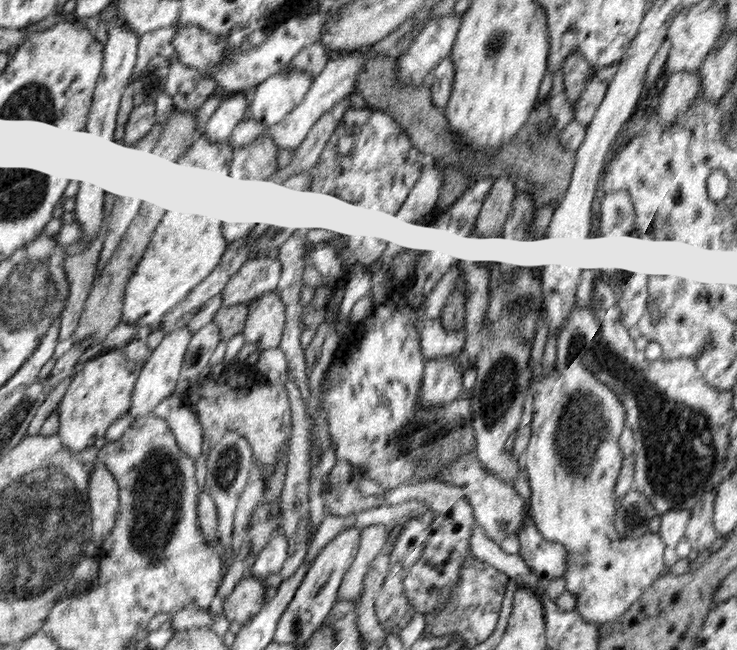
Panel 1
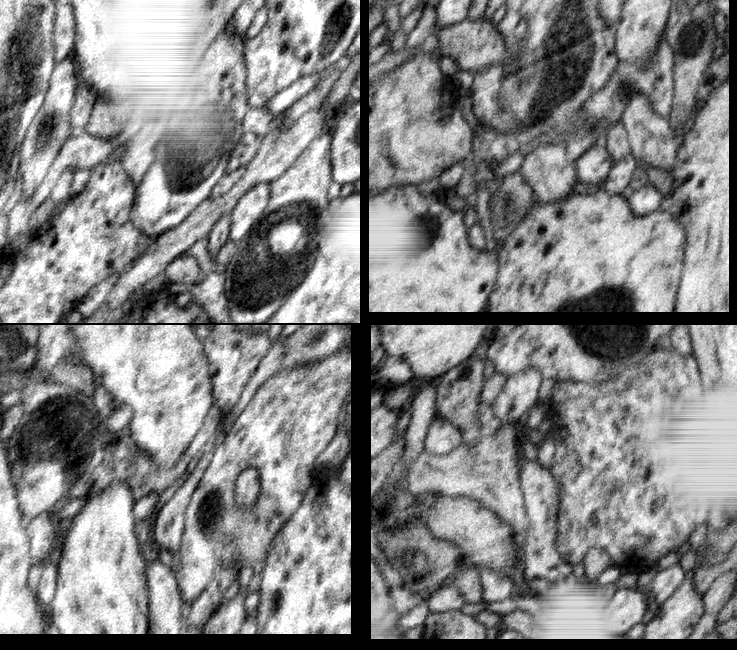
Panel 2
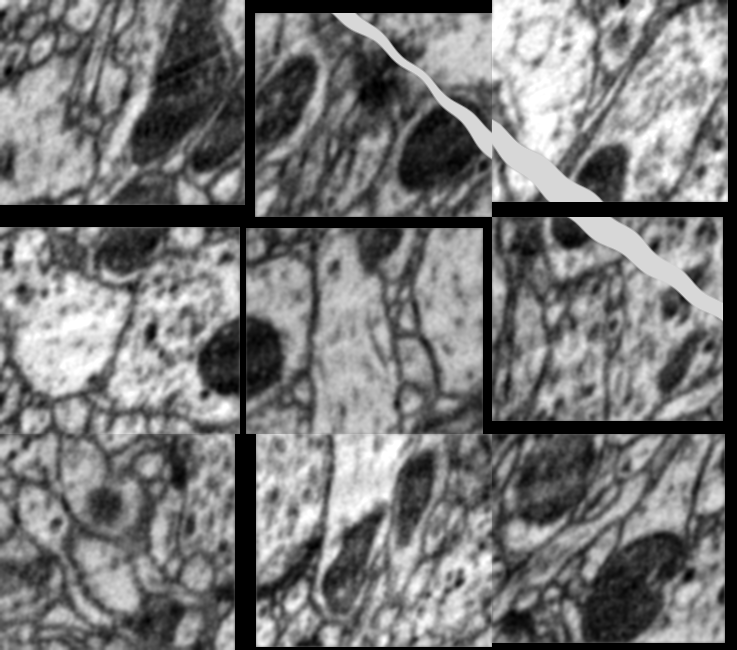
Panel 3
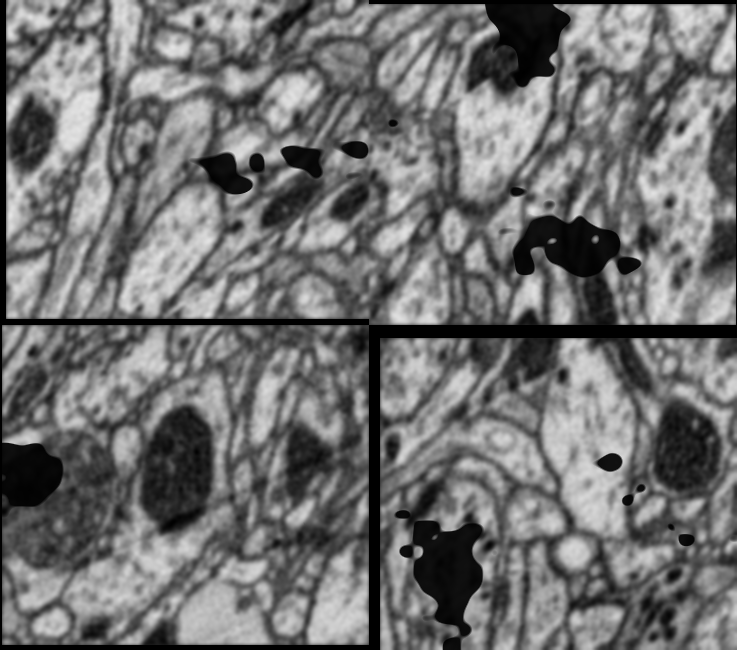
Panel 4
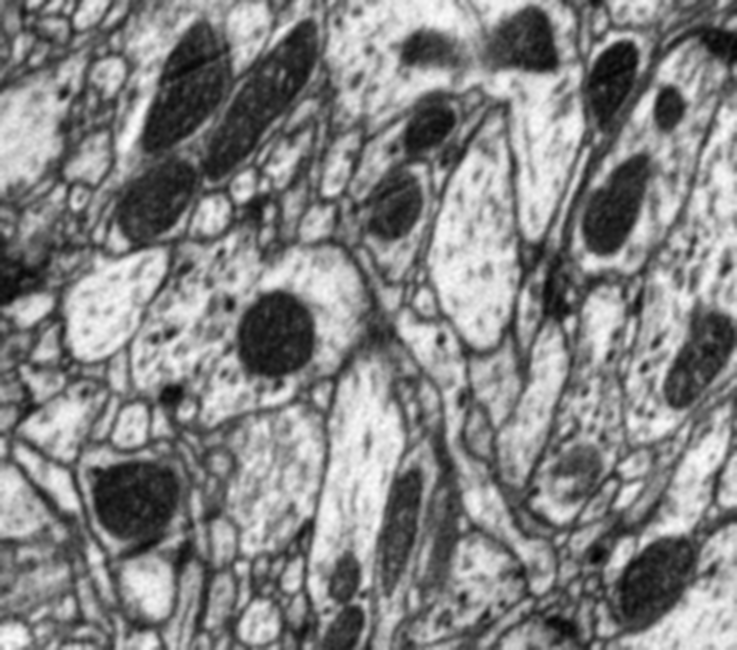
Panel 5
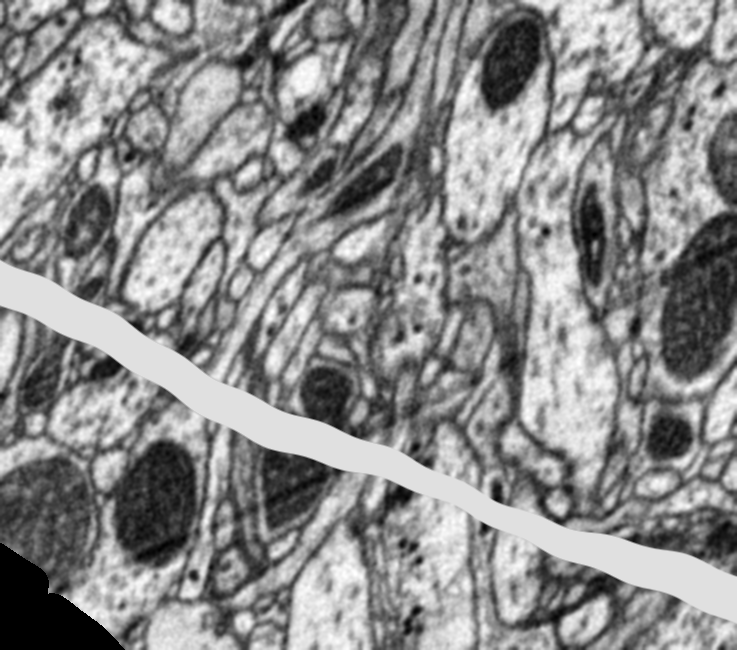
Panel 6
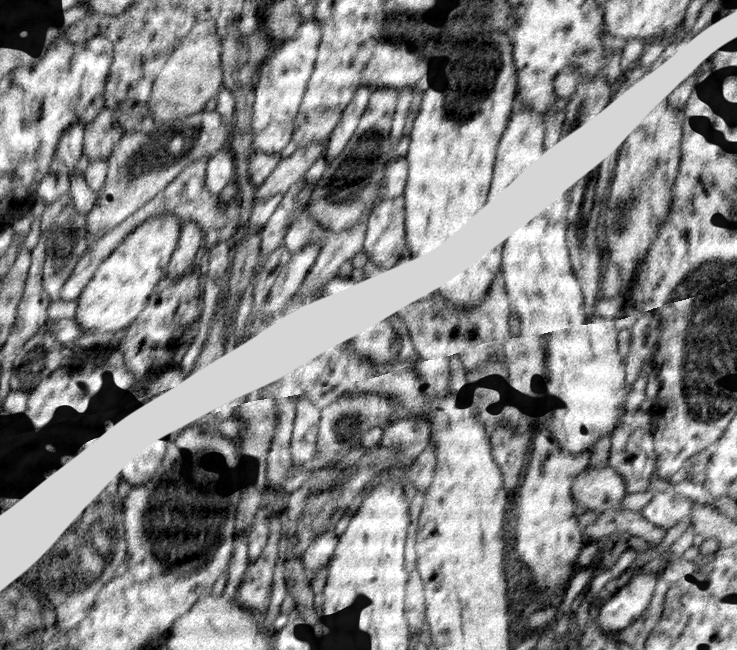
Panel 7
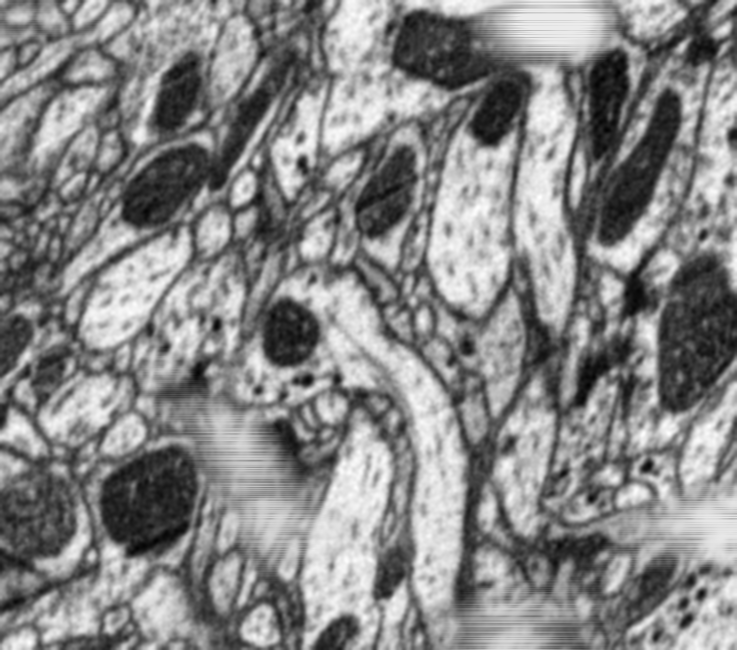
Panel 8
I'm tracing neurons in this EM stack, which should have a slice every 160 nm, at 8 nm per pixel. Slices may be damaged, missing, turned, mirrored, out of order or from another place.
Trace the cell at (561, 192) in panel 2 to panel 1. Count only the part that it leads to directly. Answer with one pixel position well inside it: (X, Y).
(159, 377)

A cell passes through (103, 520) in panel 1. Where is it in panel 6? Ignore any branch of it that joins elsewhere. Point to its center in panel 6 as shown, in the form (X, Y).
(108, 467)

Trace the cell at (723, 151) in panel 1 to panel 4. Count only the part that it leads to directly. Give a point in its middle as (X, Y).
(715, 179)

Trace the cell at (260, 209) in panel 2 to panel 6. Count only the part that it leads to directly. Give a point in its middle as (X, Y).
(578, 627)

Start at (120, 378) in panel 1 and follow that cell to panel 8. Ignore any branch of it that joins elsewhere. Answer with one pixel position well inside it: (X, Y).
(81, 409)

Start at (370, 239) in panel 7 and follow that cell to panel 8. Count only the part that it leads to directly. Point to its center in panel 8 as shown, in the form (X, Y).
(413, 253)

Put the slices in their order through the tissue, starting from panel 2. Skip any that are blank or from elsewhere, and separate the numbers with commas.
2, 3, 5, 8, 7, 6, 4, 1

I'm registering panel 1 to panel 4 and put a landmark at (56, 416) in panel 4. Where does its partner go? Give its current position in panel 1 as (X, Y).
(57, 429)

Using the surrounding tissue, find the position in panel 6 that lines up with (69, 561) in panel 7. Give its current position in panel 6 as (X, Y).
(32, 549)

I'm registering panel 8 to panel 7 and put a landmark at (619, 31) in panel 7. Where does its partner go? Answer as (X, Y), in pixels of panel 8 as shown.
(641, 38)

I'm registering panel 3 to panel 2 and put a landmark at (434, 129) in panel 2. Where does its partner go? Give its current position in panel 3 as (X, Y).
(62, 146)

